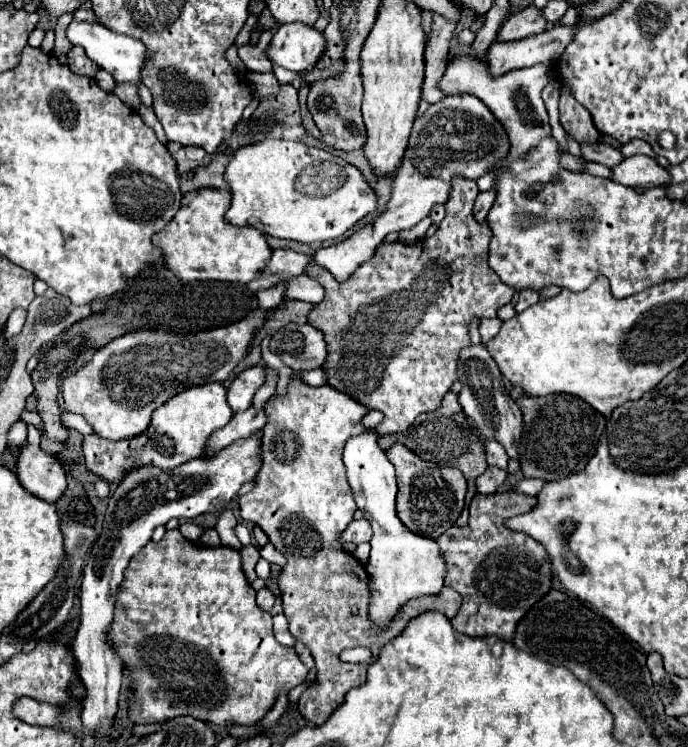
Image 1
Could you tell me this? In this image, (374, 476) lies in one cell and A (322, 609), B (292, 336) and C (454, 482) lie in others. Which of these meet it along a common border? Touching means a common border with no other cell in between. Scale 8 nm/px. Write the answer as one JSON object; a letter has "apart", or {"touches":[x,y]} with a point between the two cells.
{"A":{"touches":[398,610]},"B":"apart","C":{"touches":[395,502]}}

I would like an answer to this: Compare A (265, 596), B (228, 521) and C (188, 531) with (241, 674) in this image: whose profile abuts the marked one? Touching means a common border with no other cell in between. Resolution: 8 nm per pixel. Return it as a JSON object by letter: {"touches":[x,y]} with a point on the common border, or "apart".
{"A":{"touches":[258,605]},"B":{"touches":[230,547]},"C":{"touches":[186,537]}}

